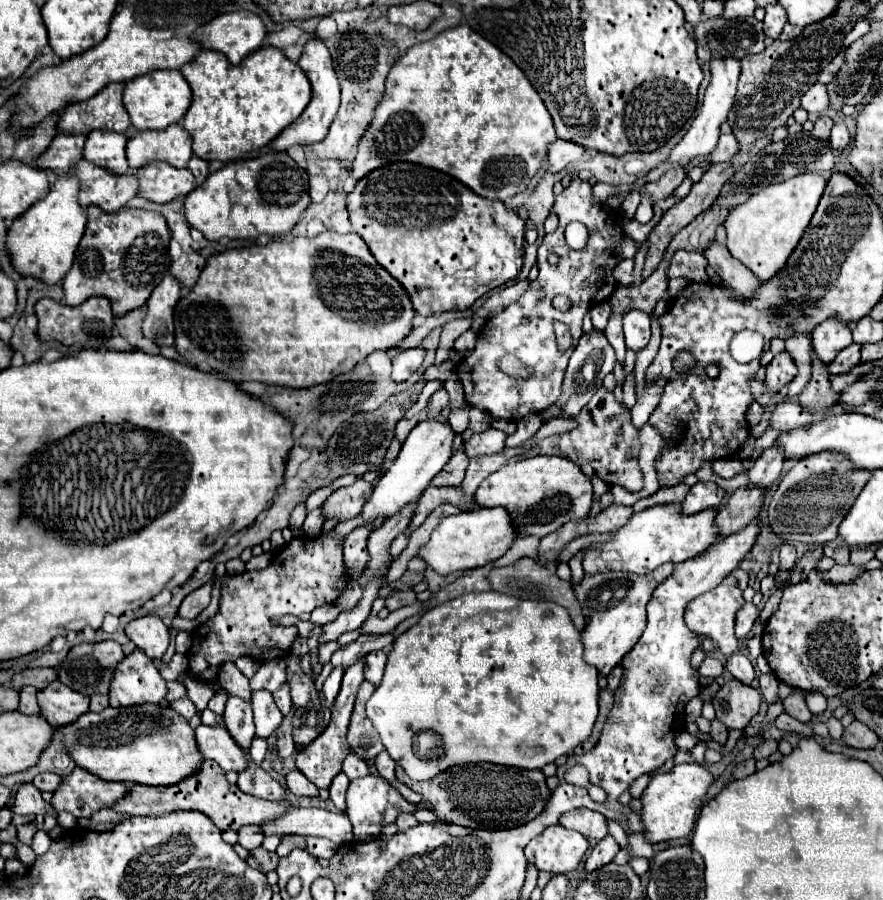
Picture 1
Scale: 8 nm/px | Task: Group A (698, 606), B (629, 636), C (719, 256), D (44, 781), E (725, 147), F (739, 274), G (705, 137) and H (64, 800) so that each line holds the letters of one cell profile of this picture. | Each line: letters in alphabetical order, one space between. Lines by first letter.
A
B
C F
D
E
G
H

